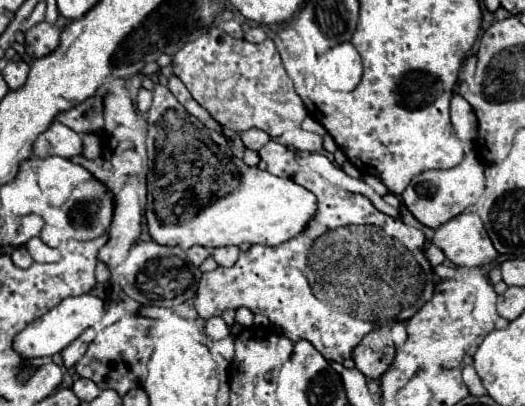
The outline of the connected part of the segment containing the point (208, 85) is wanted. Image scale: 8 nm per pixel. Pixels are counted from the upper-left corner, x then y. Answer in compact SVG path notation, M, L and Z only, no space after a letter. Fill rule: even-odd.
M211 26L207 32L197 36L193 42L187 42L175 56L173 56L173 74L181 78L193 100L205 108L211 118L221 128L231 128L235 132L243 132L249 128L259 128L271 138L281 138L287 130L299 128L305 120L307 112L303 102L293 90L293 82L289 80L281 56L273 44L273 40L265 40L261 44L249 44L245 40L231 38L221 26Z

